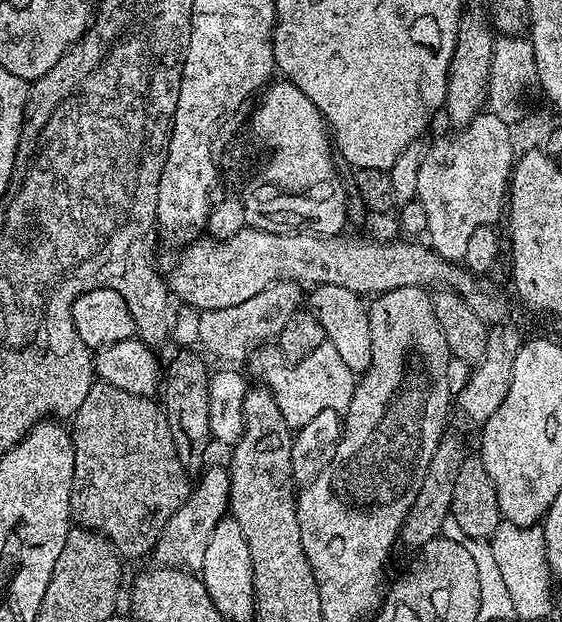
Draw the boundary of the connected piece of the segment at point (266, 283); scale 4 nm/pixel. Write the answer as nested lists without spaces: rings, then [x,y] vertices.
[[[245,227],[242,231],[238,231],[238,235],[234,235],[230,239],[225,241],[218,241],[215,239],[203,239],[204,241],[196,241],[193,245],[188,245],[180,253],[180,258],[176,261],[176,266],[172,269],[172,274],[167,274],[166,280],[171,296],[176,297],[185,306],[191,307],[197,311],[212,309],[212,308],[224,308],[237,306],[238,303],[243,303],[246,299],[254,298],[254,295],[258,291],[262,291],[263,288],[270,287],[276,281],[294,281],[300,284],[302,287],[315,287],[324,284],[334,284],[339,287],[346,287],[347,290],[356,292],[359,295],[367,295],[366,293],[372,293],[371,295],[379,295],[386,291],[394,291],[398,287],[414,287],[419,285],[421,289],[427,289],[435,291],[438,289],[446,289],[453,293],[457,293],[459,297],[464,300],[466,307],[470,307],[470,311],[474,311],[474,315],[478,315],[478,319],[482,319],[484,324],[489,327],[497,326],[499,323],[505,322],[504,320],[508,315],[508,301],[502,294],[488,286],[484,279],[481,279],[477,274],[471,273],[464,267],[463,264],[453,263],[447,261],[442,255],[438,255],[436,250],[429,247],[427,244],[421,243],[416,239],[399,239],[400,241],[367,241],[364,237],[344,237],[345,235],[337,235],[335,237],[322,237],[318,233],[268,233],[264,229],[254,229],[251,227]]]

